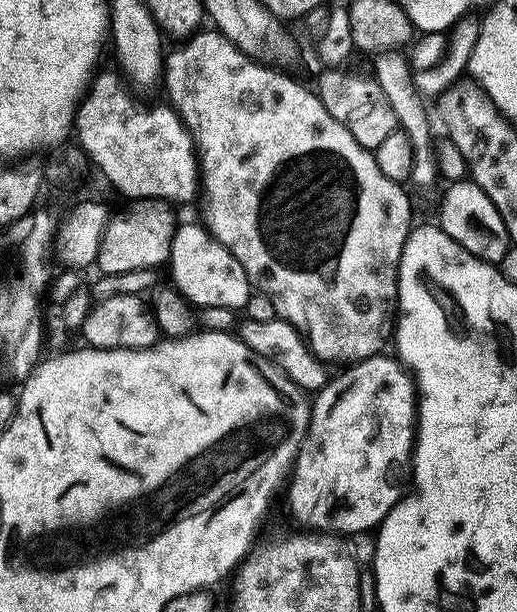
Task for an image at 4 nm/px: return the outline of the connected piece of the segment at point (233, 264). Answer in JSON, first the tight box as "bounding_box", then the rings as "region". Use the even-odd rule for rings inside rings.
{"bounding_box":[168,222,252,308],"region":[[[201,222],[186,223],[174,232],[174,240],[170,242],[170,257],[168,268],[174,274],[173,286],[182,292],[182,298],[189,301],[195,308],[198,307],[238,307],[245,308],[248,297],[252,294],[250,278],[244,273],[240,261],[220,245],[220,241],[214,238]]]}

